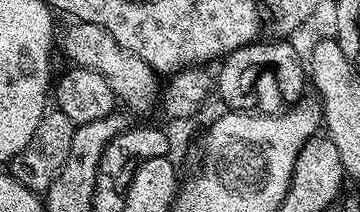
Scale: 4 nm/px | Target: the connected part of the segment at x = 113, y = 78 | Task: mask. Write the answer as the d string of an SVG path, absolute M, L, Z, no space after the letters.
M81 21L71 24L63 36L63 50L76 67L94 70L107 81L107 86L115 94L118 101L133 110L147 110L158 101L161 92L161 81L158 73L147 62L143 62L137 55L123 50L115 38L101 26Z

